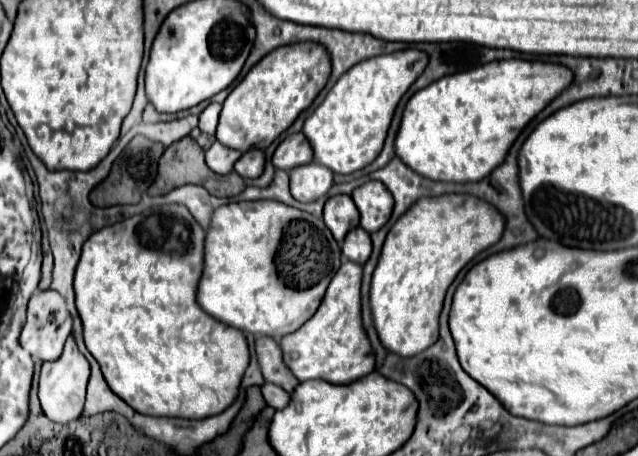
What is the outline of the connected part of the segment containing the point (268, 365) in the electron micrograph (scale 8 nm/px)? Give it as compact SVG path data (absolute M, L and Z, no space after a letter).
M267 336L257 338L255 350L257 350L261 372L267 382L273 382L287 392L293 392L299 386L299 380L295 380L293 372L283 364L283 352L273 338Z

